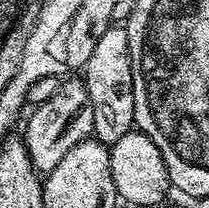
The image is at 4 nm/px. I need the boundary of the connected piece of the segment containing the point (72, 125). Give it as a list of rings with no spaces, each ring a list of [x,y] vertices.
[[[75,79],[62,80],[55,93],[46,102],[36,106],[37,110],[30,115],[29,122],[28,117],[24,122],[23,140],[38,174],[44,175],[59,167],[59,159],[63,159],[63,155],[67,155],[71,147],[93,137],[93,112],[87,87],[84,80],[71,80]]]

